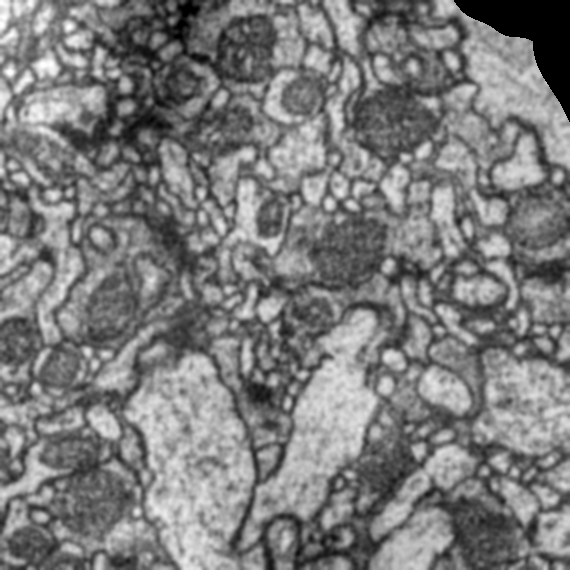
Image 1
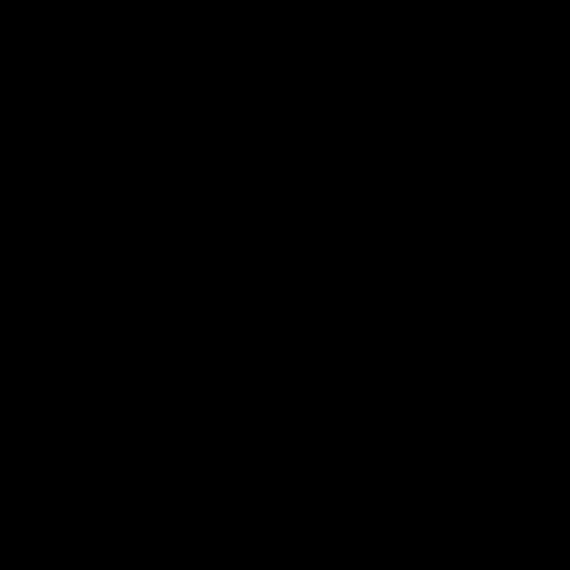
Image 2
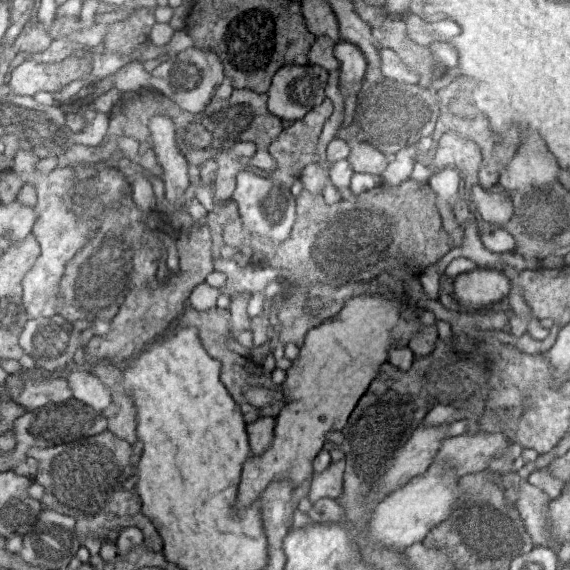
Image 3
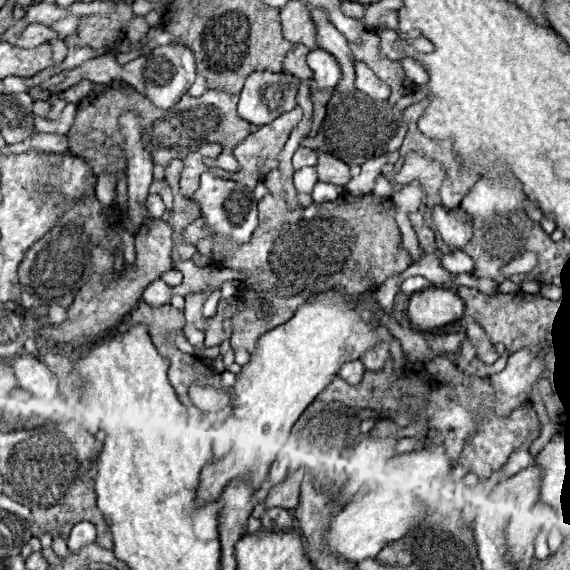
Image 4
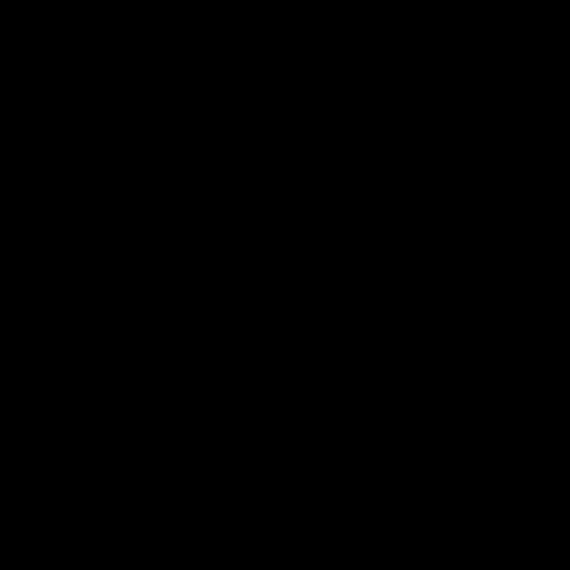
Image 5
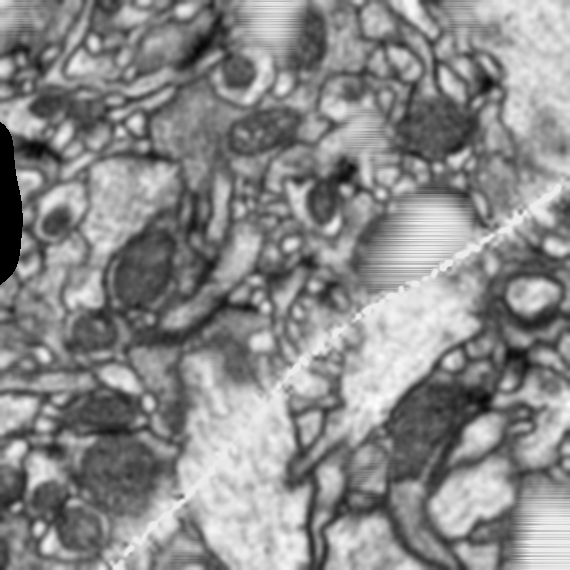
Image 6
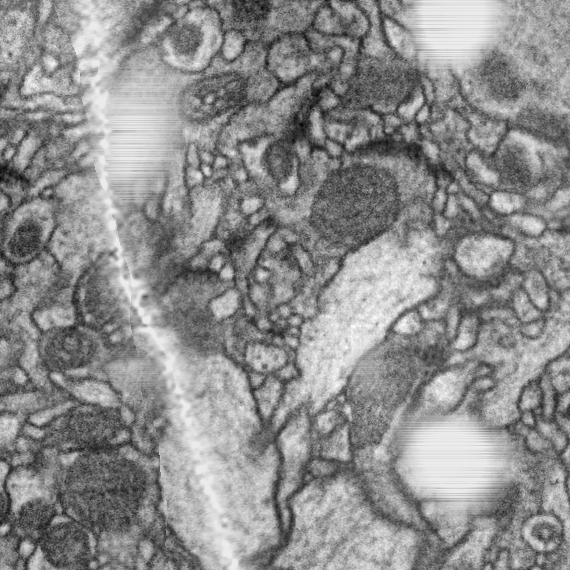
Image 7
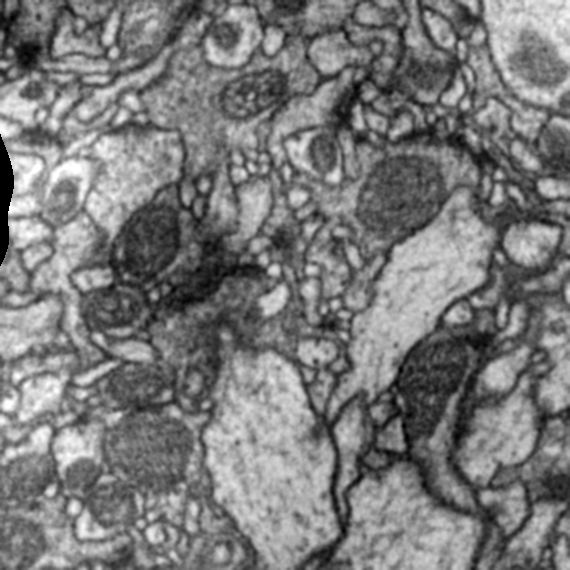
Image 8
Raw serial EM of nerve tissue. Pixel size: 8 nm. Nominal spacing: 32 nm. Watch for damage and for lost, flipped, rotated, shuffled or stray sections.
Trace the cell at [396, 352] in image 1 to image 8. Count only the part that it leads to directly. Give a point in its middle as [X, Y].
[461, 314]

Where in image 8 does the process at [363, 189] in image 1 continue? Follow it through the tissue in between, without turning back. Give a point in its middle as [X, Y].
[402, 125]

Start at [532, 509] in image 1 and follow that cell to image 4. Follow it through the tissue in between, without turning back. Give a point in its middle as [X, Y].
[488, 528]

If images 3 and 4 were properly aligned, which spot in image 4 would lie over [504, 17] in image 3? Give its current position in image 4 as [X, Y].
[480, 39]

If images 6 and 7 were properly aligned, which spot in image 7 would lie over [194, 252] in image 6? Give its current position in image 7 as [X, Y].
[151, 221]

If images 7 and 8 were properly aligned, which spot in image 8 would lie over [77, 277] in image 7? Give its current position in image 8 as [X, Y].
[113, 237]

